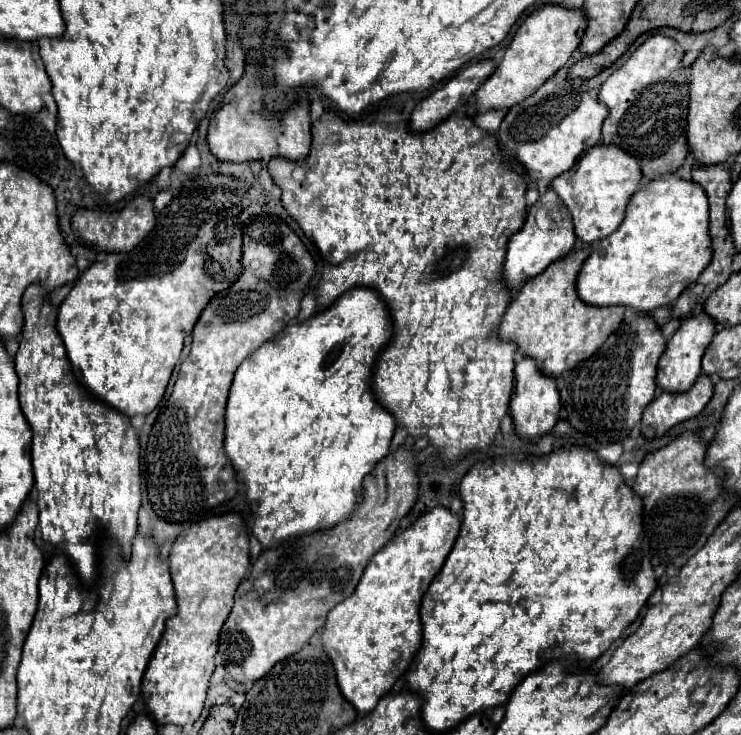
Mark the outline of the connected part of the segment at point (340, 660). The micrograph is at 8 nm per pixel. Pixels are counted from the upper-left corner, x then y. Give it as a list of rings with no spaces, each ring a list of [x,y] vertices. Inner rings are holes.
[[[438,506],[426,512],[374,554],[354,594],[328,612],[320,632],[322,650],[332,660],[342,696],[358,714],[368,714],[412,662],[422,642],[418,614],[422,596],[440,572],[458,530],[460,520],[448,508]]]

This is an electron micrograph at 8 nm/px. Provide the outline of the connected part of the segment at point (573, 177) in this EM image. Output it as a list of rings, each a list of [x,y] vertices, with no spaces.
[[[598,144],[586,150],[572,170],[556,176],[548,184],[548,190],[554,190],[556,196],[566,204],[572,216],[576,238],[586,244],[594,244],[620,226],[624,220],[624,206],[628,204],[628,198],[638,190],[640,180],[640,164],[636,158],[624,154],[624,150],[618,146]]]

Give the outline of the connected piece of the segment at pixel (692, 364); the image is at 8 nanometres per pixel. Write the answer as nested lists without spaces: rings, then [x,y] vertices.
[[[704,312],[684,318],[680,328],[676,330],[676,334],[670,338],[664,354],[660,356],[658,376],[656,376],[658,388],[668,390],[668,392],[686,392],[686,390],[690,390],[694,386],[696,378],[700,376],[700,360],[702,360],[702,354],[704,354],[704,350],[710,344],[714,334],[716,334],[714,322]]]

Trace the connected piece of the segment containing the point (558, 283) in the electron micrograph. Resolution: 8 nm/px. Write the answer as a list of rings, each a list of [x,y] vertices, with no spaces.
[[[590,246],[578,252],[570,252],[560,262],[554,262],[552,266],[548,266],[548,270],[528,280],[506,308],[498,330],[500,340],[514,342],[522,356],[532,358],[538,370],[550,378],[558,378],[582,360],[590,358],[620,326],[624,316],[622,306],[596,310],[596,306],[584,306],[584,302],[578,302],[576,274],[580,272],[582,260],[588,254]]]

